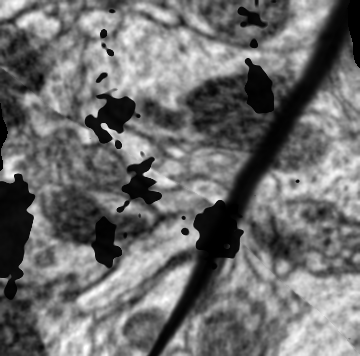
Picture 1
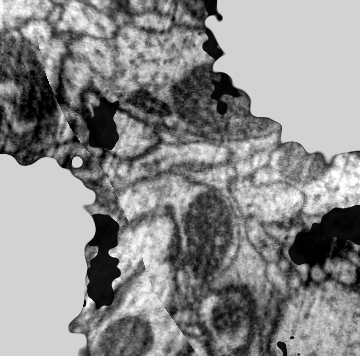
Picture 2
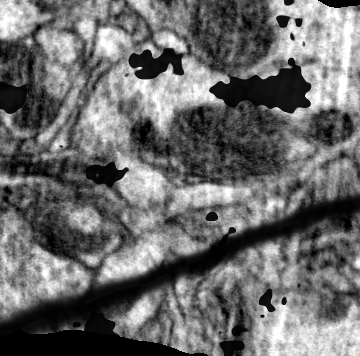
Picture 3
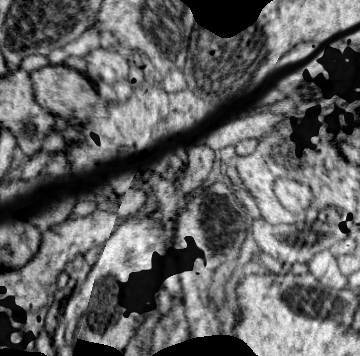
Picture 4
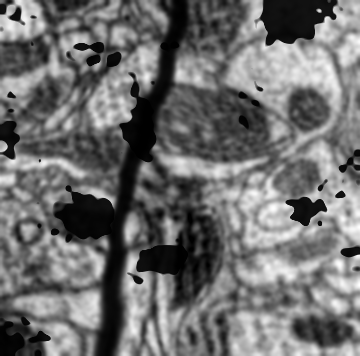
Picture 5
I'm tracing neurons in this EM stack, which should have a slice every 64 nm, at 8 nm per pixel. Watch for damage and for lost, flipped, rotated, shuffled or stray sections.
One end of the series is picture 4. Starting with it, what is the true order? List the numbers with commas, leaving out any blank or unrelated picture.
4, 5, 3, 2, 1

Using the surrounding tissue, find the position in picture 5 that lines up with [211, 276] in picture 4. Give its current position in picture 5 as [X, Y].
[179, 319]

